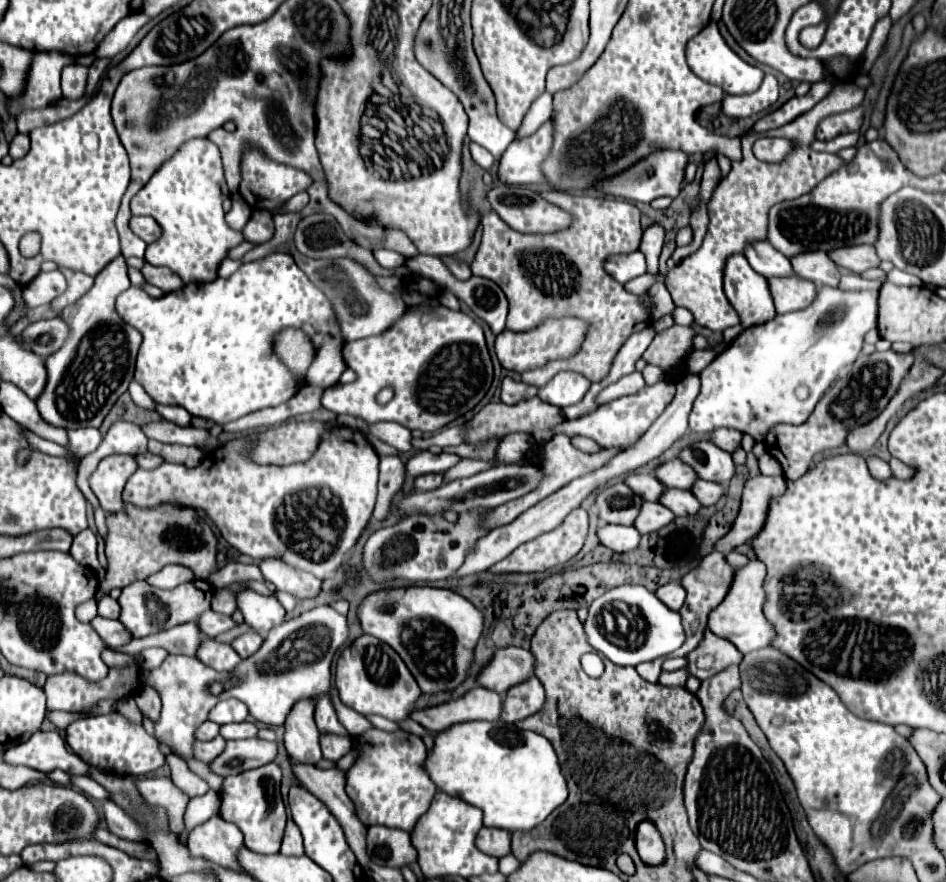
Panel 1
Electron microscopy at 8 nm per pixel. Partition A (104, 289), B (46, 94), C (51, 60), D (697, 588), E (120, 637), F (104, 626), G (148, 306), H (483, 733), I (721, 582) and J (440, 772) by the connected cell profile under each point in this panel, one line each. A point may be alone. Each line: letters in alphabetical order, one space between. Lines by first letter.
A
B C
D I
E F
G
H J

